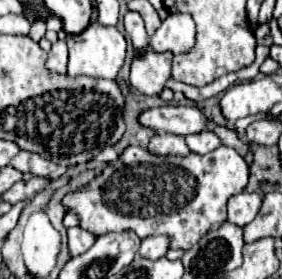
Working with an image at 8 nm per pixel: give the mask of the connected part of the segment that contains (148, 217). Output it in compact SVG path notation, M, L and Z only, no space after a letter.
M128 146L116 162L104 168L100 176L96 176L84 190L68 194L64 198L64 206L70 212L76 212L80 218L80 226L96 236L106 232L122 232L134 230L140 238L152 234L168 234L172 236L170 248L184 248L188 250L204 232L218 228L226 220L226 202L232 194L244 190L248 184L248 164L246 160L228 146L220 146L206 156L190 154L186 158L178 156L152 156L146 148Z

